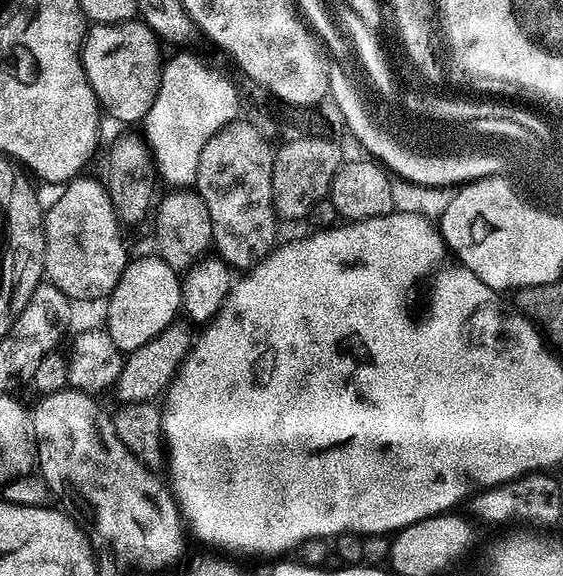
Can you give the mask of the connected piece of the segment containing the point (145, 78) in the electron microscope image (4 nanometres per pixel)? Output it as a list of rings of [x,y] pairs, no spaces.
[[[142,20],[130,22],[114,22],[104,26],[95,24],[86,31],[83,39],[83,67],[85,76],[97,96],[102,113],[119,122],[139,122],[146,119],[149,108],[153,108],[155,97],[159,91],[159,76],[161,73],[161,43],[154,32]]]

